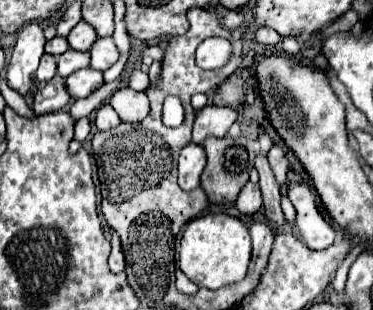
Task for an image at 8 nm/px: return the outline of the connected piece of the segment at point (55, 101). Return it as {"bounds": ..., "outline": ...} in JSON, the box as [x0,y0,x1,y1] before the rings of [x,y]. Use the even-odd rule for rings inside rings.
{"bounds":[33,76,71,116],"outline":[[[55,76],[49,82],[41,82],[37,86],[37,94],[35,94],[35,102],[33,102],[33,110],[41,116],[41,114],[49,114],[49,112],[57,112],[63,106],[67,106],[71,102],[71,96],[65,88],[65,78]]]}

